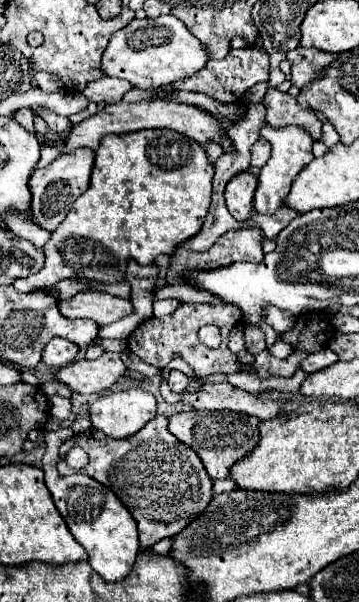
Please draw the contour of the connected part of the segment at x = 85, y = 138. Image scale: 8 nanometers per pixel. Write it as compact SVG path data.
M143 100L143 102L117 102L111 106L105 106L101 112L97 112L95 116L79 122L73 126L73 130L57 144L53 144L51 140L45 140L43 144L47 146L57 146L61 150L61 154L71 152L75 148L91 148L97 150L99 140L107 134L125 134L125 132L137 132L137 130L145 130L145 128L169 128L175 130L199 144L205 144L207 140L215 138L217 142L221 142L223 150L231 150L231 140L227 138L227 134L221 132L221 124L219 120L215 120L209 112L203 112L191 104L181 104L181 102L173 102L173 100Z

